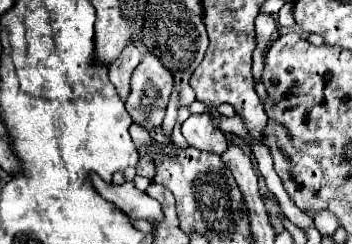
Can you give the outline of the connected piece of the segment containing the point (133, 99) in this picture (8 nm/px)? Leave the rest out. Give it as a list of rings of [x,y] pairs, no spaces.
[[[145,55],[131,77],[131,95],[125,103],[127,113],[145,129],[161,125],[173,89],[173,79],[157,55]]]

